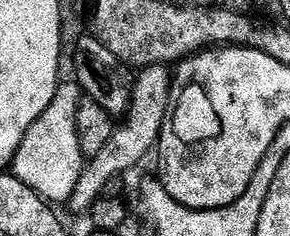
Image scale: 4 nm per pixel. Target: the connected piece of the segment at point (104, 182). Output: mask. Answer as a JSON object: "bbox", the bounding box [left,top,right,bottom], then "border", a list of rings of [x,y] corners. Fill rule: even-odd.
{"bbox":[70,65,172,210],"border":[[[165,65],[148,66],[137,75],[133,84],[131,104],[121,121],[122,126],[120,124],[115,129],[112,140],[108,141],[98,154],[91,157],[75,186],[70,199],[71,205],[84,210],[89,209],[109,189],[113,180],[126,175],[124,173],[134,169],[155,149],[172,102],[172,94],[170,98],[169,92],[170,76],[166,70]]]}

